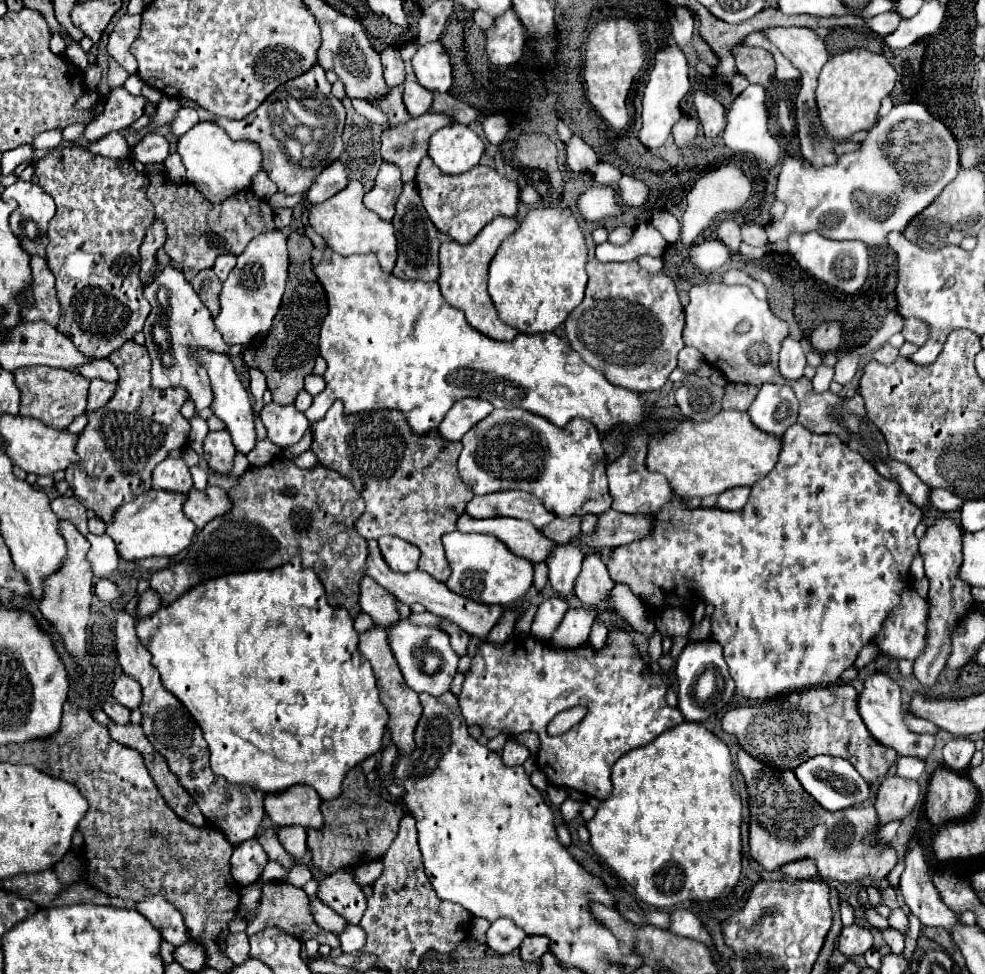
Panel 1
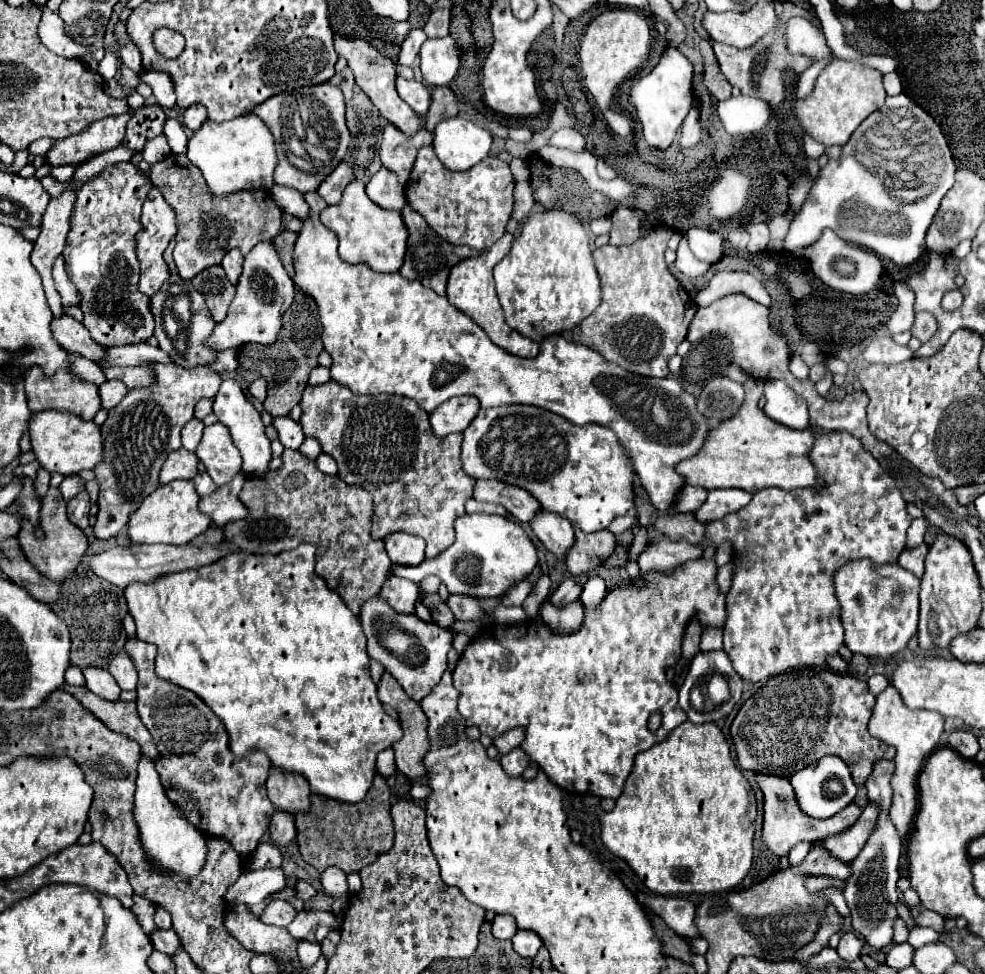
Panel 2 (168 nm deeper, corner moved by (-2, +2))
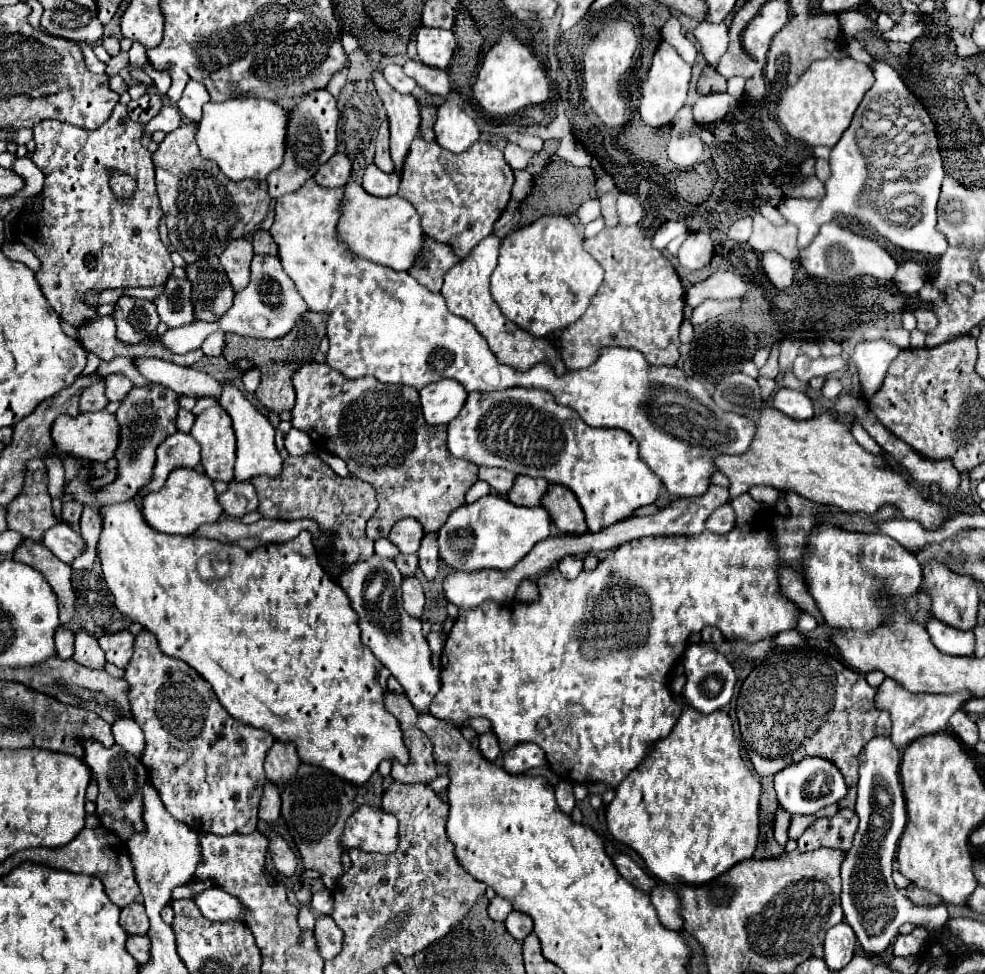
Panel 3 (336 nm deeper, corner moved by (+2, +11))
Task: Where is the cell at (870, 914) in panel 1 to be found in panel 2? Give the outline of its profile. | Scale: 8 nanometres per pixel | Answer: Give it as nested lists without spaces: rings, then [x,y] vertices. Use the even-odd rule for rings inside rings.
[[[916,927],[910,931],[910,939],[908,943],[914,945],[914,947],[922,947],[922,945],[928,945],[928,943],[940,943],[942,941],[942,935],[936,933],[934,929],[928,929],[928,927]]]

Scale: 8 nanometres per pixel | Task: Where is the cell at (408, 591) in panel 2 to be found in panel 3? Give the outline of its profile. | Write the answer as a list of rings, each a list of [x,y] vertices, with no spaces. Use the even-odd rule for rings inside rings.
[[[404,578],[402,582],[402,600],[404,600],[404,610],[410,616],[422,616],[424,610],[424,590],[418,578]]]

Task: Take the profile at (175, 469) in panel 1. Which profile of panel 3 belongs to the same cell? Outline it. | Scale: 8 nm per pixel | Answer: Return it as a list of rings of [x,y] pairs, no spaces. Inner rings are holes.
[[[176,432],[168,436],[160,446],[158,446],[158,458],[154,466],[154,478],[152,482],[140,490],[140,496],[148,494],[148,490],[158,490],[166,482],[168,474],[174,468],[194,468],[200,464],[200,446],[198,442],[184,432]]]

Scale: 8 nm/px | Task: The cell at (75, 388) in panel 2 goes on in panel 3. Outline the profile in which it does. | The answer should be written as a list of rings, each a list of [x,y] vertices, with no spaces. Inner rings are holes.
[[[94,382],[90,388],[86,388],[80,396],[80,412],[98,412],[108,404],[104,396],[104,382]]]

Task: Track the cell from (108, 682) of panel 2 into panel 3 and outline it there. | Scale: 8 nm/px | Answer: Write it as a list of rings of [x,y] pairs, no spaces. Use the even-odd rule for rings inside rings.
[[[76,634],[76,644],[74,644],[74,656],[72,656],[78,664],[92,668],[92,670],[104,670],[106,666],[106,658],[102,648],[98,646],[96,638],[92,638],[90,634]]]

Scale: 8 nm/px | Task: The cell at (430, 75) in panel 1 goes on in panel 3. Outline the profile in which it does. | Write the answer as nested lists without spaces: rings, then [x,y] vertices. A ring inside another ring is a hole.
[[[418,26],[416,40],[418,40],[420,62],[432,68],[440,68],[440,70],[444,70],[450,64],[452,54],[456,50],[456,38],[452,30]]]

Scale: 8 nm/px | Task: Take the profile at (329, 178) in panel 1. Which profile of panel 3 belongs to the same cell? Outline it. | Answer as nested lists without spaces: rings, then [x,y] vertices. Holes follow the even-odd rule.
[[[334,154],[330,162],[318,168],[314,180],[324,188],[342,188],[350,180],[350,168],[350,158],[346,154]]]

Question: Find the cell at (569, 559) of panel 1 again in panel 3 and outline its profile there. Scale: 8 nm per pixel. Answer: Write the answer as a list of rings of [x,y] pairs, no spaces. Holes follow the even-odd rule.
[[[516,476],[516,482],[508,494],[508,500],[512,504],[524,506],[524,508],[538,508],[544,506],[542,500],[548,492],[548,482],[542,478],[530,478],[530,476]]]

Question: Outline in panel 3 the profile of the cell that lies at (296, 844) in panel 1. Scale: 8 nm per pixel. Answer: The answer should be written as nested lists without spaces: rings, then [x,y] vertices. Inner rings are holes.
[[[266,782],[264,784],[264,796],[260,800],[260,818],[268,824],[274,824],[280,818],[280,790],[276,788],[276,784]]]

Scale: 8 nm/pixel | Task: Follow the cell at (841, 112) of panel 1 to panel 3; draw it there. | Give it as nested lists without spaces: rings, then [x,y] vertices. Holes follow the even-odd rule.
[[[850,56],[844,58],[824,58],[810,64],[810,68],[798,78],[796,84],[788,86],[778,102],[778,122],[782,128],[796,140],[802,140],[810,146],[828,146],[832,148],[844,130],[850,126],[850,120],[862,102],[864,94],[874,84],[874,72],[864,62],[858,62]]]

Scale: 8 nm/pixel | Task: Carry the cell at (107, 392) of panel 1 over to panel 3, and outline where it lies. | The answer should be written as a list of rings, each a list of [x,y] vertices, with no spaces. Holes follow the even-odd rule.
[[[110,374],[104,378],[104,382],[106,382],[106,398],[110,402],[120,402],[132,388],[130,378],[126,378],[124,374]]]

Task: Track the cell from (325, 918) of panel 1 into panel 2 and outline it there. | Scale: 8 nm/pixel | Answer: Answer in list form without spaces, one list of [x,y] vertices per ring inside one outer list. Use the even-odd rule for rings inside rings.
[[[302,881],[296,883],[296,897],[298,897],[298,899],[310,901],[314,895],[316,895],[316,891],[314,891],[314,887],[312,887],[310,883],[302,883]]]

